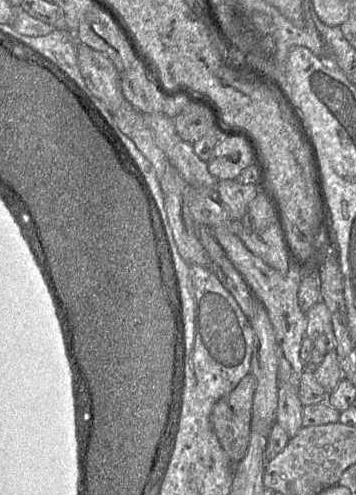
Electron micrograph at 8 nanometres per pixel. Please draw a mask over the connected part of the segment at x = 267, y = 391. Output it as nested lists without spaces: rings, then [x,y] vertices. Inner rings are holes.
[[[259,302],[250,324],[254,333],[254,346],[251,359],[251,374],[255,377],[256,387],[252,407],[251,431],[269,435],[272,425],[276,422],[278,406],[278,361],[276,355],[276,340],[273,326],[265,307]]]

